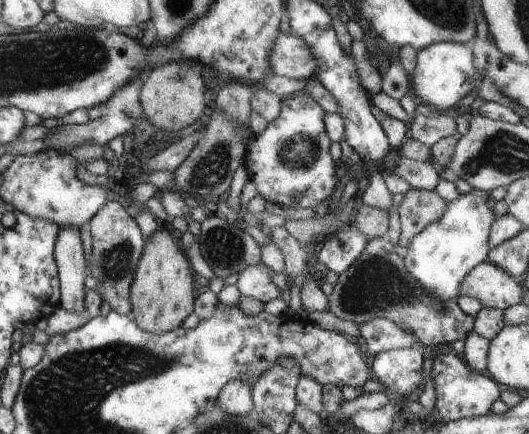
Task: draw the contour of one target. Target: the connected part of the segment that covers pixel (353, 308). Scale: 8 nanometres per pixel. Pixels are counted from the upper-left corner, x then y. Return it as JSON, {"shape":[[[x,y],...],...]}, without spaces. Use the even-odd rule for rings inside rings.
{"shape":[[[387,237],[369,240],[366,248],[364,248],[364,252],[360,254],[360,258],[348,270],[339,274],[338,281],[333,286],[333,292],[328,296],[329,311],[336,318],[346,322],[353,322],[358,326],[375,318],[386,318],[386,320],[391,320],[404,330],[414,330],[411,333],[415,336],[421,347],[453,344],[456,340],[465,340],[468,334],[473,331],[474,318],[460,310],[457,299],[442,300],[440,296],[430,294],[424,288],[420,288],[420,284],[416,284],[414,276],[409,274],[403,255],[389,243]]]}

